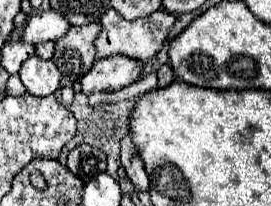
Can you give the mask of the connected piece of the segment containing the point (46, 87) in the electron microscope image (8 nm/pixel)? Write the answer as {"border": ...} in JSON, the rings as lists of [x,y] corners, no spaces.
{"border":[[[36,55],[24,61],[20,69],[20,79],[26,85],[28,93],[34,97],[46,97],[56,93],[56,89],[60,87],[60,77],[62,73],[52,61],[44,61]]]}

